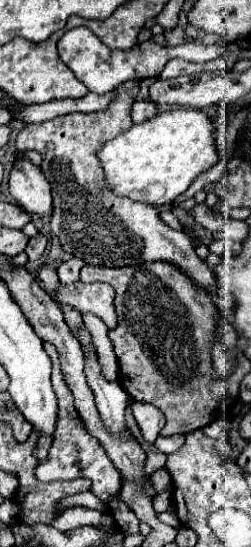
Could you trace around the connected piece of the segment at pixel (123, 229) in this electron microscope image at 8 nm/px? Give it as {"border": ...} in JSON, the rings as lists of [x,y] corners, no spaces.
{"border":[[[129,81],[117,87],[119,95],[109,109],[99,113],[69,113],[43,123],[29,123],[17,135],[17,149],[35,149],[43,155],[41,171],[51,185],[53,217],[51,231],[61,241],[65,253],[81,257],[87,265],[127,267],[149,261],[165,261],[183,271],[193,283],[229,315],[235,305],[227,305],[219,295],[219,277],[193,247],[187,233],[167,227],[155,207],[123,199],[103,187],[103,167],[99,167],[99,147],[127,131],[133,123],[129,117],[131,103],[139,93],[139,83]]]}

